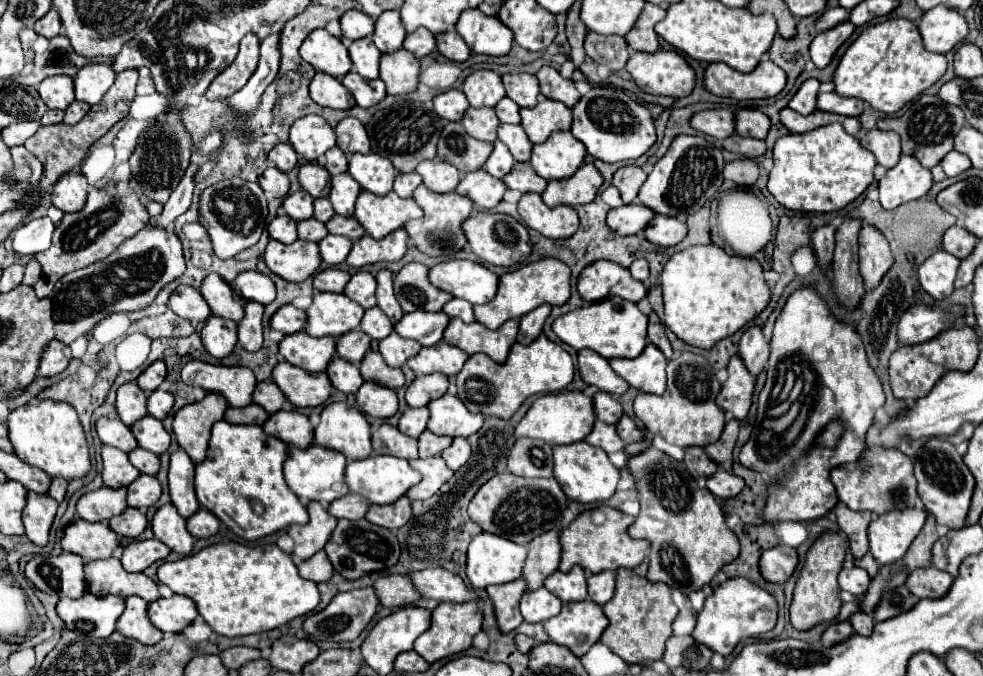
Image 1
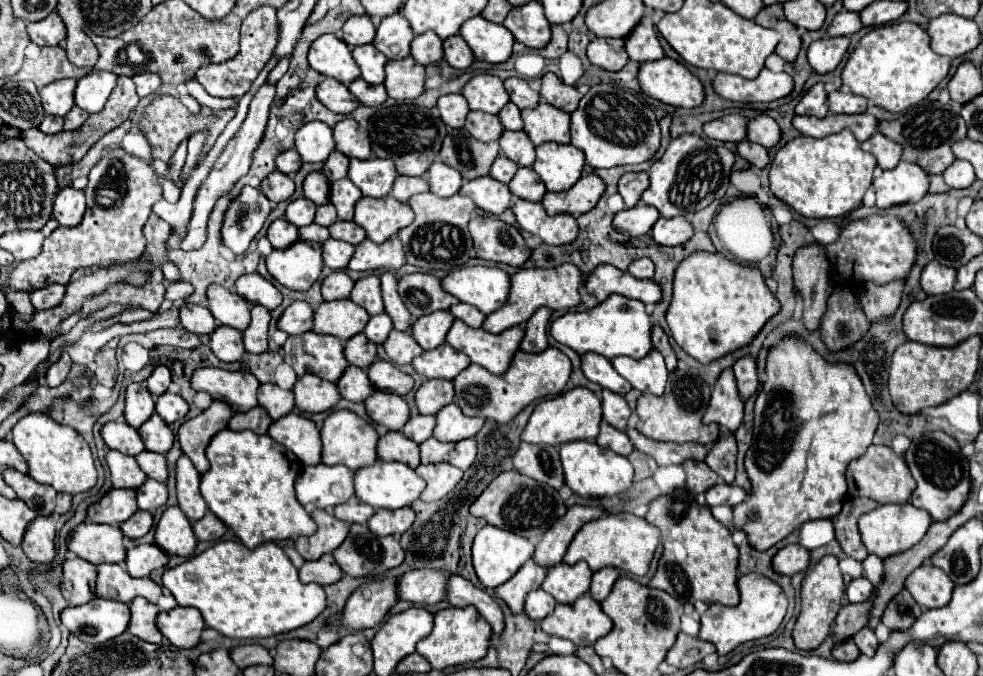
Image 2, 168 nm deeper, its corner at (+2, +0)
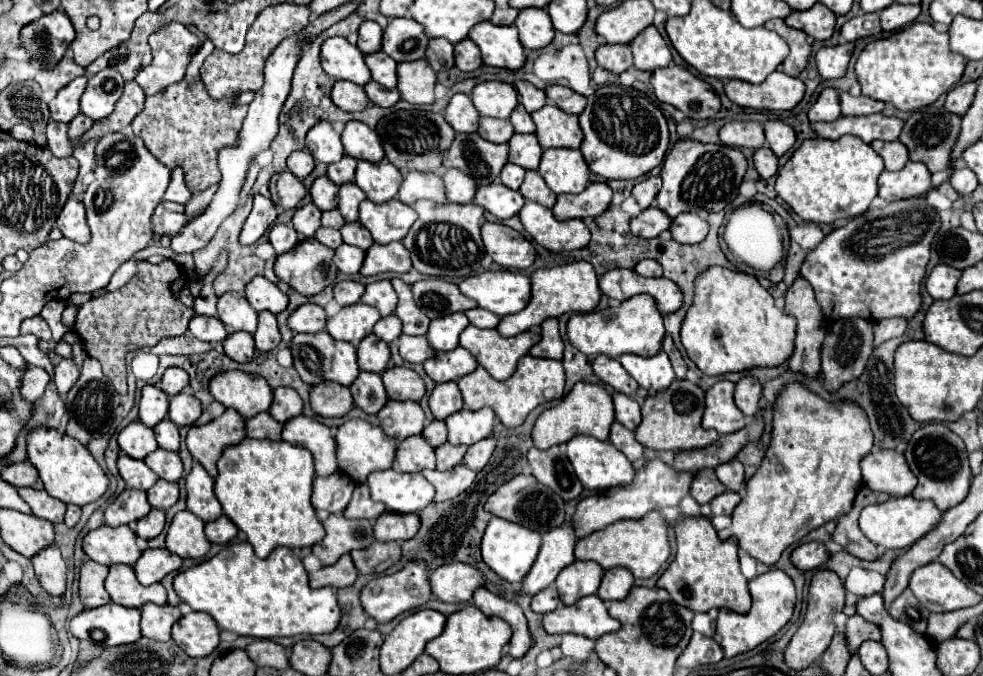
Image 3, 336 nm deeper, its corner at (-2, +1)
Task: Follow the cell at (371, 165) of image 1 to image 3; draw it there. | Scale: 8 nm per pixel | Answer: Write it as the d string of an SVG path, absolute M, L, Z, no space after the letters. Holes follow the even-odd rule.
M387 158L377 164L371 164L371 162L357 164L355 184L375 204L383 204L383 202L389 202L391 198L395 198L401 182L403 182L401 172Z

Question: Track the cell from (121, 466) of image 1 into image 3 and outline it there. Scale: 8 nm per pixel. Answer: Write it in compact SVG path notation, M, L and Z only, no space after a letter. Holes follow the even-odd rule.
M127 454L119 456L117 466L119 466L119 474L127 482L127 488L149 490L159 478L143 460L135 460L135 458L127 456Z

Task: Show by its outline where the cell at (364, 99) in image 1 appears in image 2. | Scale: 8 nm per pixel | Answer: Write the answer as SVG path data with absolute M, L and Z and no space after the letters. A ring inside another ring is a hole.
M355 79L349 85L349 91L359 99L361 105L381 105L387 99L383 85L371 85L363 79Z

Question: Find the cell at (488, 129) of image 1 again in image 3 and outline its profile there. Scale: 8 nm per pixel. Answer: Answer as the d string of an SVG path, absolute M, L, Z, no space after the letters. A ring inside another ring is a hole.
M481 118L479 124L479 136L483 136L489 142L495 144L505 144L511 140L511 136L515 134L513 124L509 120L491 120L491 118Z

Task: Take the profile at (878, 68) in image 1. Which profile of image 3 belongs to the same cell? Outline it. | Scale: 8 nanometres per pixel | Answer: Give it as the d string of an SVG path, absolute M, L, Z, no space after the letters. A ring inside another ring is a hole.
M915 22L889 34L889 38L869 42L857 58L855 74L865 96L881 102L893 102L897 110L911 112L933 104L941 94L949 92L961 80L965 64L965 56L951 52L947 34L937 32L931 24Z

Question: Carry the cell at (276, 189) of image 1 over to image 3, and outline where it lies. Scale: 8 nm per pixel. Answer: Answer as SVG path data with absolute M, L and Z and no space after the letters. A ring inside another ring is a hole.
M289 170L275 174L269 182L269 190L271 190L273 202L277 206L281 206L283 210L297 208L299 202L303 200L303 196L305 196L303 182L299 178L295 178Z

